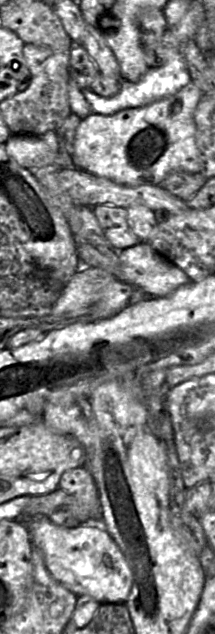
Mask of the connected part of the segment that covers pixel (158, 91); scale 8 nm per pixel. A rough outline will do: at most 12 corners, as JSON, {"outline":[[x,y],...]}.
{"outline":[[180,50],[102,97],[81,88],[92,112],[109,115],[174,95],[192,81]]}

